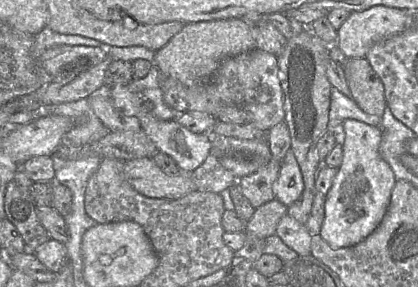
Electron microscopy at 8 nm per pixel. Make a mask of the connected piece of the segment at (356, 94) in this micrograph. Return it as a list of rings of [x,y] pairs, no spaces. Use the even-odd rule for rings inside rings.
[[[366,58],[348,59],[344,67],[352,100],[364,113],[383,118],[386,109],[384,85]]]

